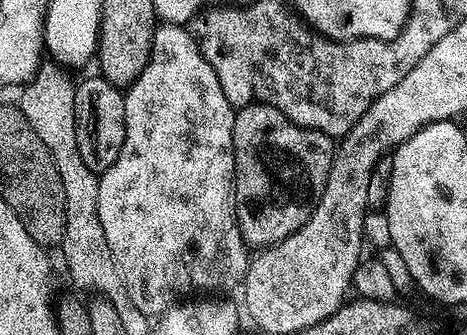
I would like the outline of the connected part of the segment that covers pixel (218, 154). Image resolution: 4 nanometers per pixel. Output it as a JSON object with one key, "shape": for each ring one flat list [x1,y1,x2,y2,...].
{"shape":[[162,23,160,26,153,29,153,45,151,46,151,54,149,61,139,74,139,78,128,85,125,92,125,141,123,142,123,150,119,150,119,158,115,160,112,166,106,172,100,173,99,198,98,198,98,218,100,225,103,226,103,235,107,238,108,249,111,250,111,255,114,258,115,267,119,272,119,277,122,279,123,286,126,287,126,292,131,302,135,304,147,317,160,318,164,316,168,308,174,304,184,301,186,298,196,297,198,294,225,294,228,288,244,285,245,275,249,269,251,259,250,245,245,243,245,238,241,233,241,226,237,221,237,199,235,198,235,154,233,153,233,113,235,109,231,102,227,102,227,94,223,94,223,86,219,86,219,78,215,78,215,70,211,70,211,66,207,62,207,58,203,58,201,53,201,45,195,39,194,33,188,27,180,24]]}

